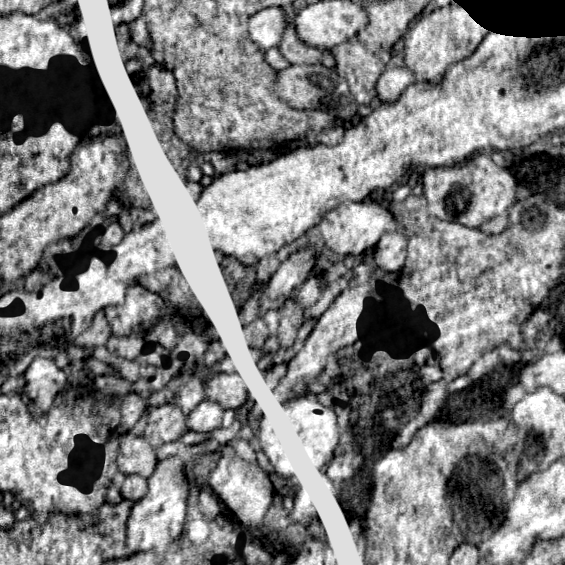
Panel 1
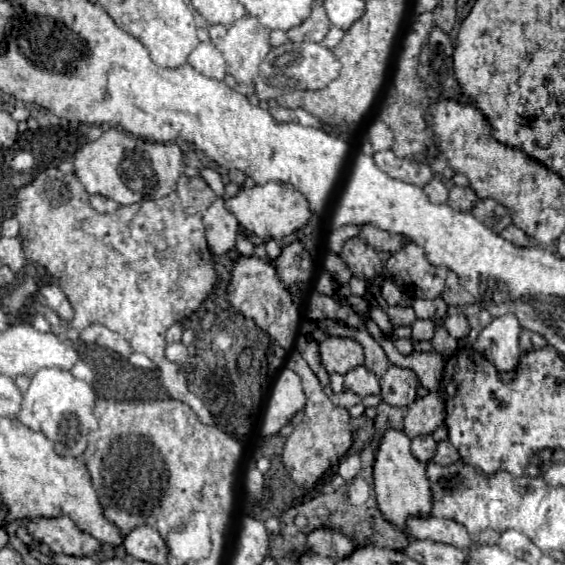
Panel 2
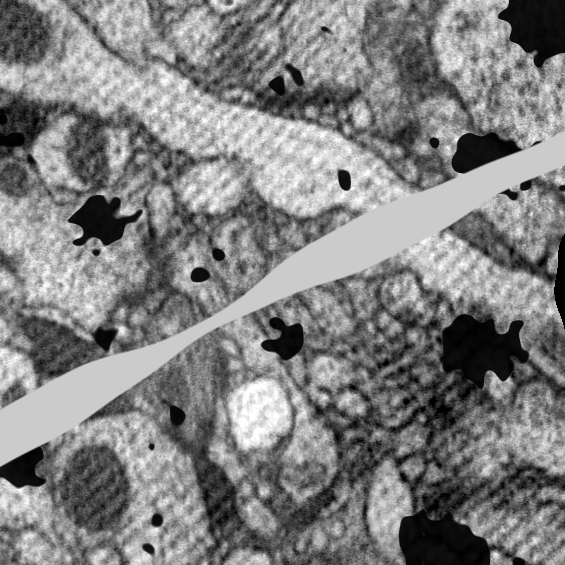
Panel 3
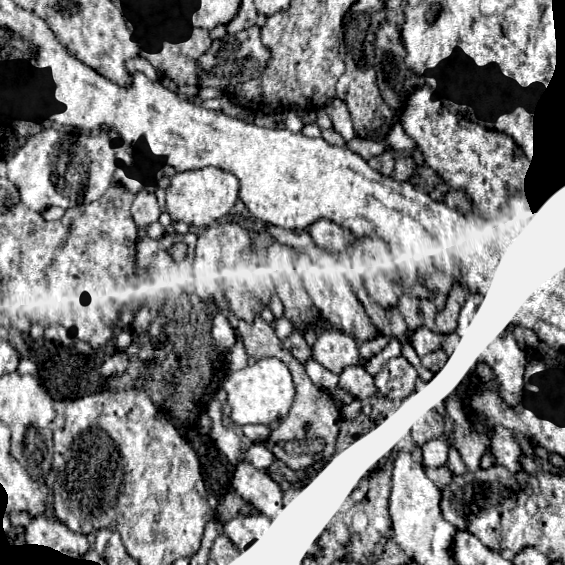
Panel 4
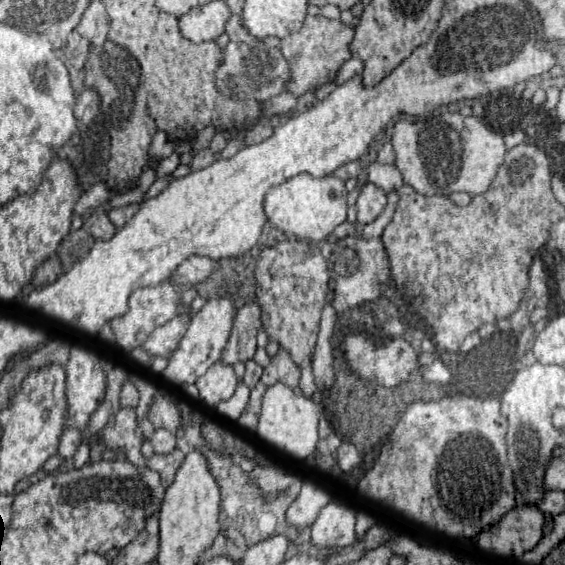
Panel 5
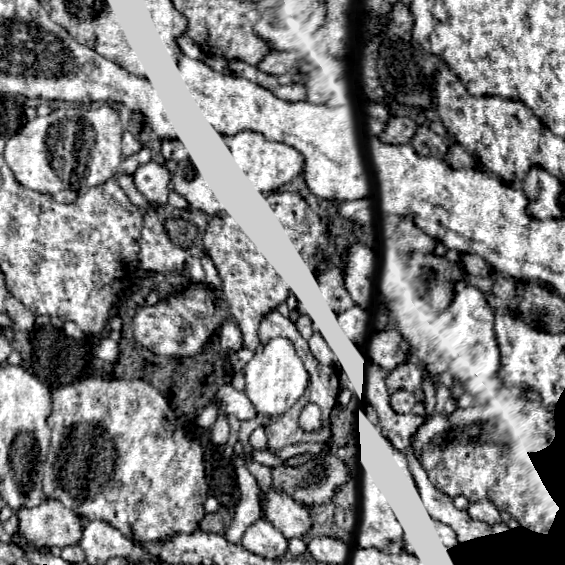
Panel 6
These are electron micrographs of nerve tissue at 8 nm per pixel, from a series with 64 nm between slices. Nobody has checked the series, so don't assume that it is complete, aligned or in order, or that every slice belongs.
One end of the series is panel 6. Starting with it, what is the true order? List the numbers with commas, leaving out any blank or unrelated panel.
6, 5, 4, 3, 2, 1

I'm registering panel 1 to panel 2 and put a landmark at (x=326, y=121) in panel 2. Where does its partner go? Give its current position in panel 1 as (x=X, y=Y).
(x=290, y=139)

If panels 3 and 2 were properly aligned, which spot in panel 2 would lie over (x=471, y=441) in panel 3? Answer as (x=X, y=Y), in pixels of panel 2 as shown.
(x=483, y=418)

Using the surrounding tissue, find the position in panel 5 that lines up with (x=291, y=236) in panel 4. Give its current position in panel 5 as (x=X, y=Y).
(x=226, y=264)

